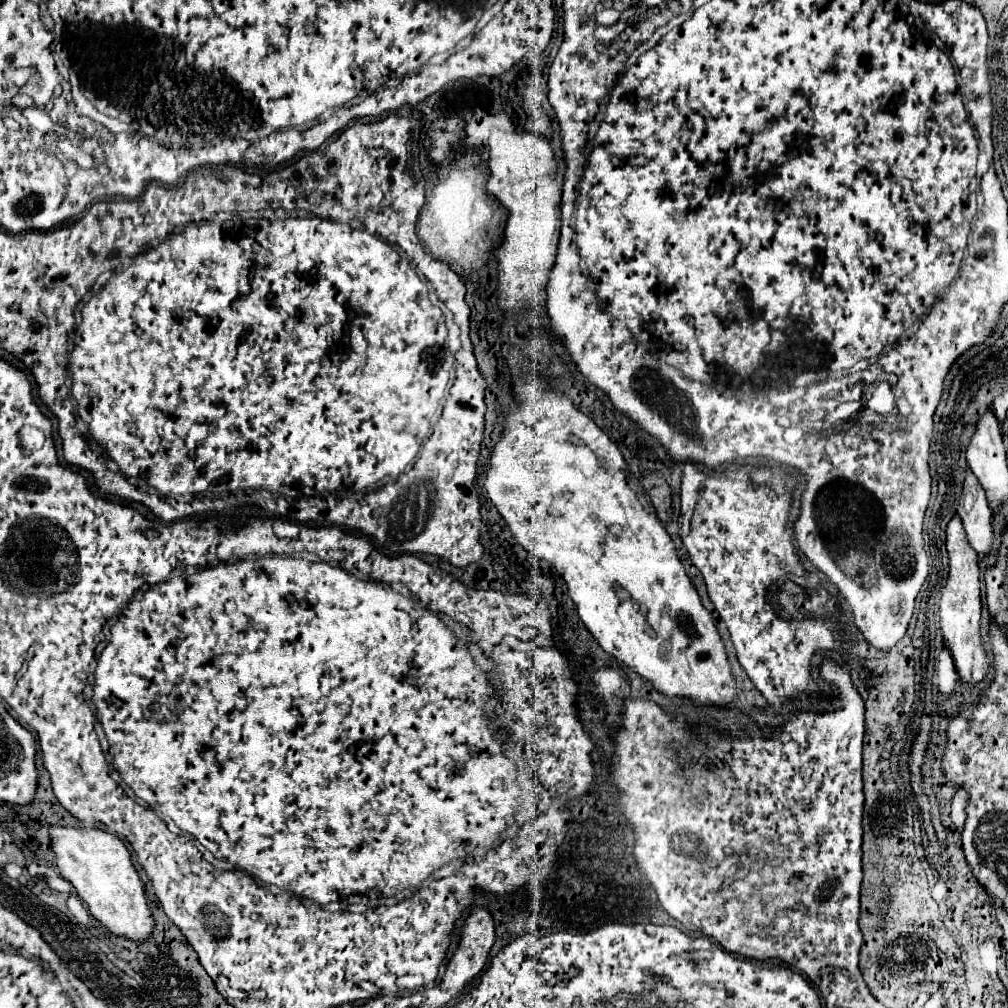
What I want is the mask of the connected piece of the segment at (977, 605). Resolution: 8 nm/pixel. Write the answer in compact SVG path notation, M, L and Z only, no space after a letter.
M957 516L947 524L947 552L949 552L949 576L939 602L939 624L943 642L955 662L955 670L963 684L979 684L989 672L989 658L981 642L981 590L979 590L979 566L977 554L965 544L965 534Z

